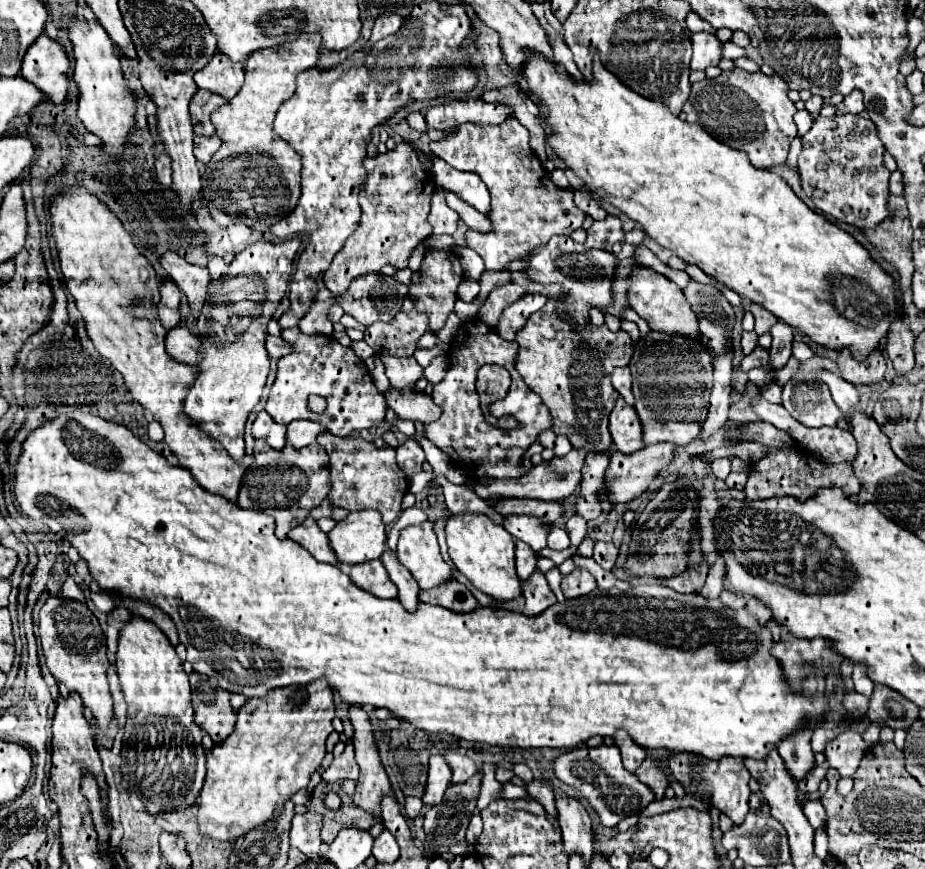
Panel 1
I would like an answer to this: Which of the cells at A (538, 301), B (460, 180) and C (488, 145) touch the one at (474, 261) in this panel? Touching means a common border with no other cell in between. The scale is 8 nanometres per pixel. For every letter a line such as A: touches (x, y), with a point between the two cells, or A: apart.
A: apart
B: apart
C: touches (478, 254)

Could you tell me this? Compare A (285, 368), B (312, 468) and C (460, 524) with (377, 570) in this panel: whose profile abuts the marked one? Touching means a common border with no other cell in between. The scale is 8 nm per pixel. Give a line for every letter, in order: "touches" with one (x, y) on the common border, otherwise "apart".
A: apart
B: apart
C: apart

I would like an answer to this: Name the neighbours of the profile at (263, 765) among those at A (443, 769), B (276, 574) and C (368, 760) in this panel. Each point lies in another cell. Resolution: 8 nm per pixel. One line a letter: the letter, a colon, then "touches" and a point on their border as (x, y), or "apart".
A: apart
B: touches (295, 684)
C: apart

